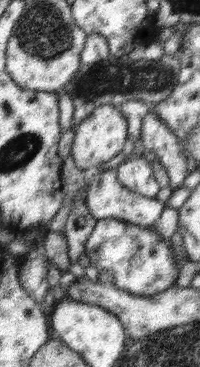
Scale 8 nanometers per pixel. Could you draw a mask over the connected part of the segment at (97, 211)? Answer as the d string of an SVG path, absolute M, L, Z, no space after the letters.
M124 150L116 157L113 162L108 162L105 165L94 168L90 171L91 183L87 192L85 203L89 208L90 214L96 219L116 218L135 224L136 226L153 226L162 214L165 204L155 198L148 198L140 194L136 194L131 190L122 186L122 183L117 179L116 165L125 161Z

